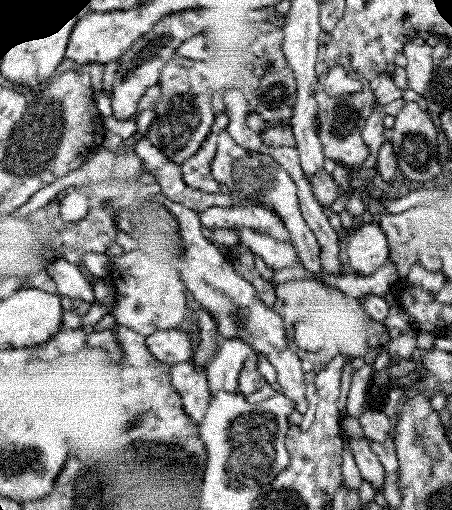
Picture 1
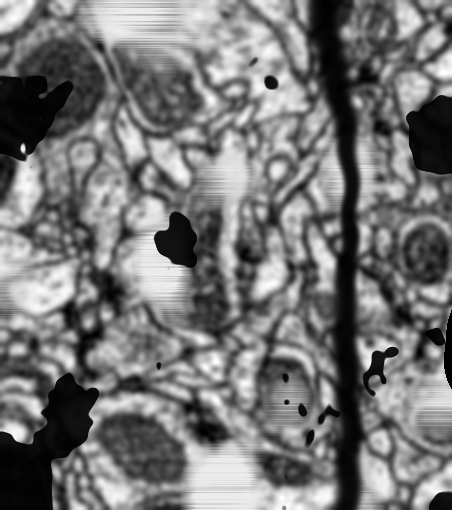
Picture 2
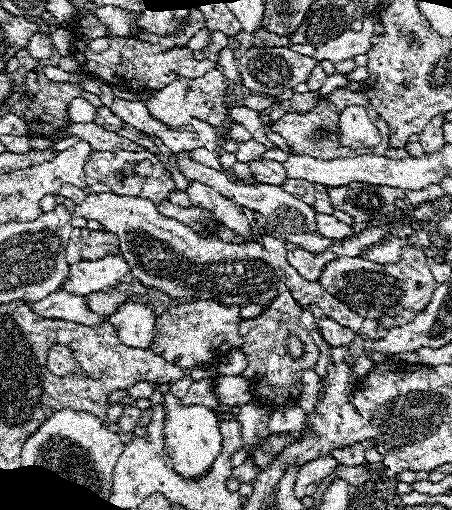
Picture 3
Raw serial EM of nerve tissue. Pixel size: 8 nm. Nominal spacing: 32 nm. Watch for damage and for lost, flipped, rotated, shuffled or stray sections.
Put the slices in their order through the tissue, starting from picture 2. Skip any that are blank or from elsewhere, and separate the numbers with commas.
2, 3, 1

